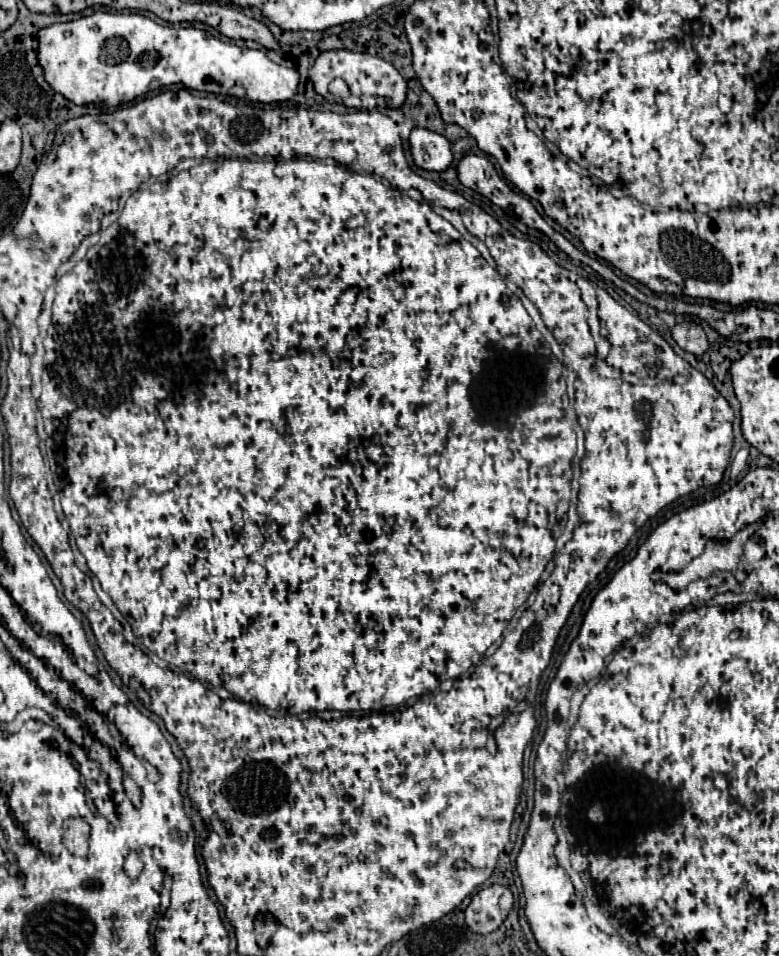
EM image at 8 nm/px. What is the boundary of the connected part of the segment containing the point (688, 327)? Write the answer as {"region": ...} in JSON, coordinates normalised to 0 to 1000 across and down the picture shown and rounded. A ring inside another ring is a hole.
{"region":[[[875,336],[863,344],[863,353],[875,365],[881,365],[891,371],[901,371],[909,365],[909,355],[906,355],[906,348],[899,338]]]}

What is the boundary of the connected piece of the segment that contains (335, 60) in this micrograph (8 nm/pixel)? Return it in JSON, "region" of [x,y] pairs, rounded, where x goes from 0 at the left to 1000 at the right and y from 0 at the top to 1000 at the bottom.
{"region":[[[447,51],[411,55],[403,70],[398,72],[398,83],[403,87],[403,93],[421,106],[439,106],[421,95],[424,85],[431,81],[439,81],[449,91],[449,101],[444,104],[444,112],[454,112],[454,114],[501,112],[501,114],[508,114],[521,106],[521,91],[524,89],[521,89],[519,81],[506,72],[503,66],[498,66],[488,60],[480,60],[475,55],[457,55],[457,53],[447,53]]]}

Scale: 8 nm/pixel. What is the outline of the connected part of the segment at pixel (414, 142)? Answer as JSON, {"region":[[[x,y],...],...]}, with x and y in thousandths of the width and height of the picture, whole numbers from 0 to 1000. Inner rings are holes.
{"region":[[[542,133],[529,135],[526,156],[531,171],[547,179],[573,179],[580,171],[578,147],[560,137]]]}

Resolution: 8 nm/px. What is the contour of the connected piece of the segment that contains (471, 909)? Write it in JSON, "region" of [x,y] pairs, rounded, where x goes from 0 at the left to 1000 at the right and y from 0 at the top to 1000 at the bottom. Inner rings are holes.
{"region":[[[629,926],[616,930],[596,953],[598,968],[608,976],[637,974],[657,951],[657,934],[647,926]]]}

